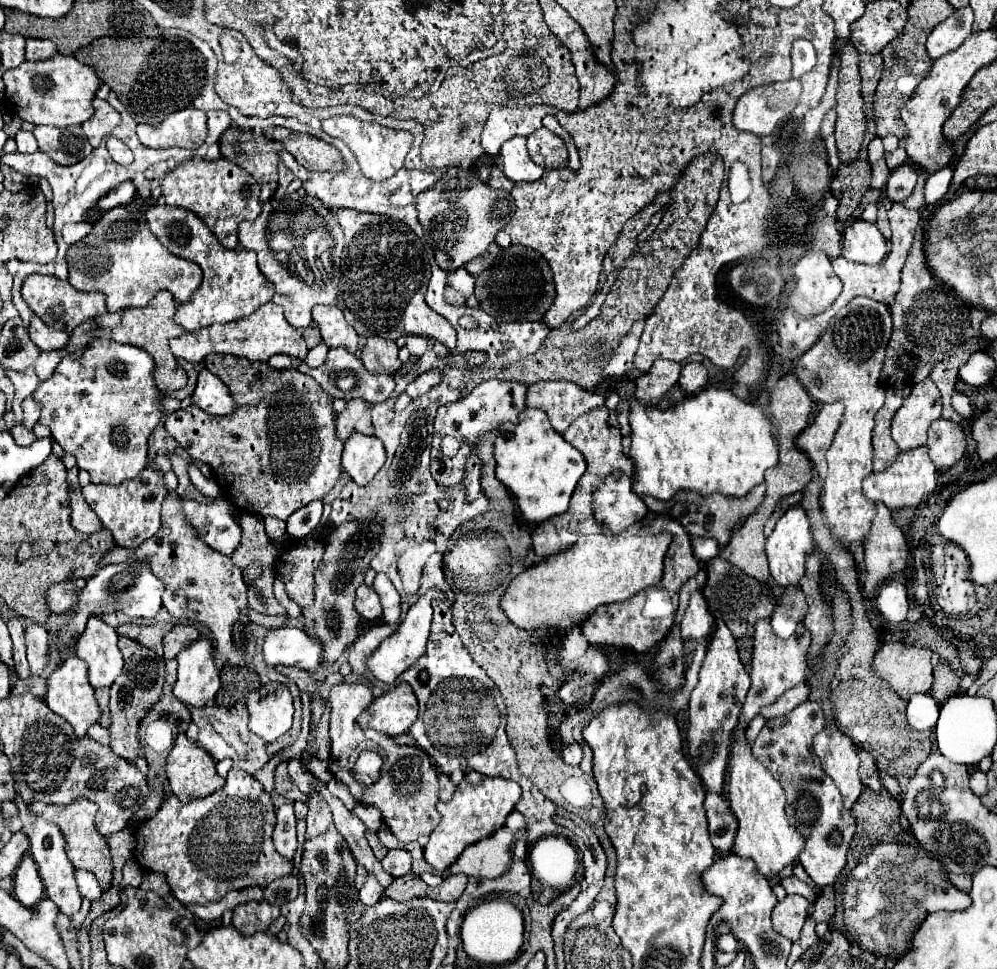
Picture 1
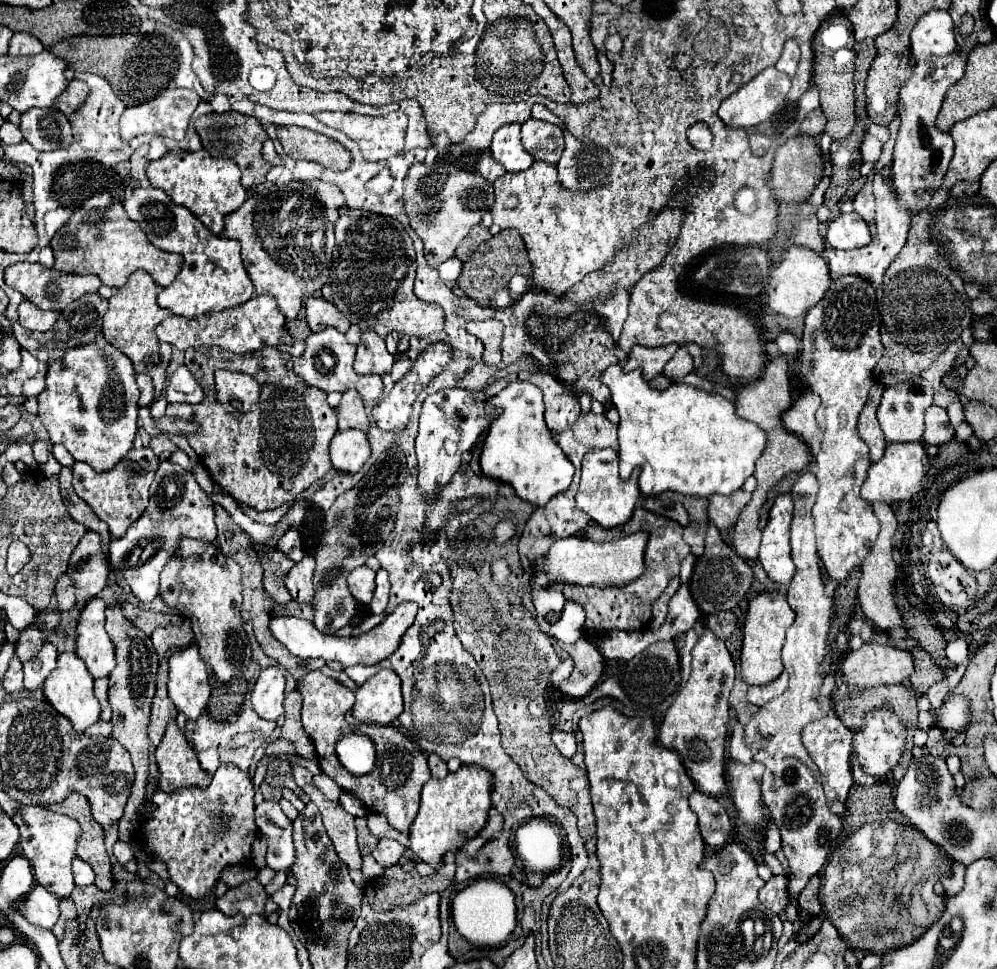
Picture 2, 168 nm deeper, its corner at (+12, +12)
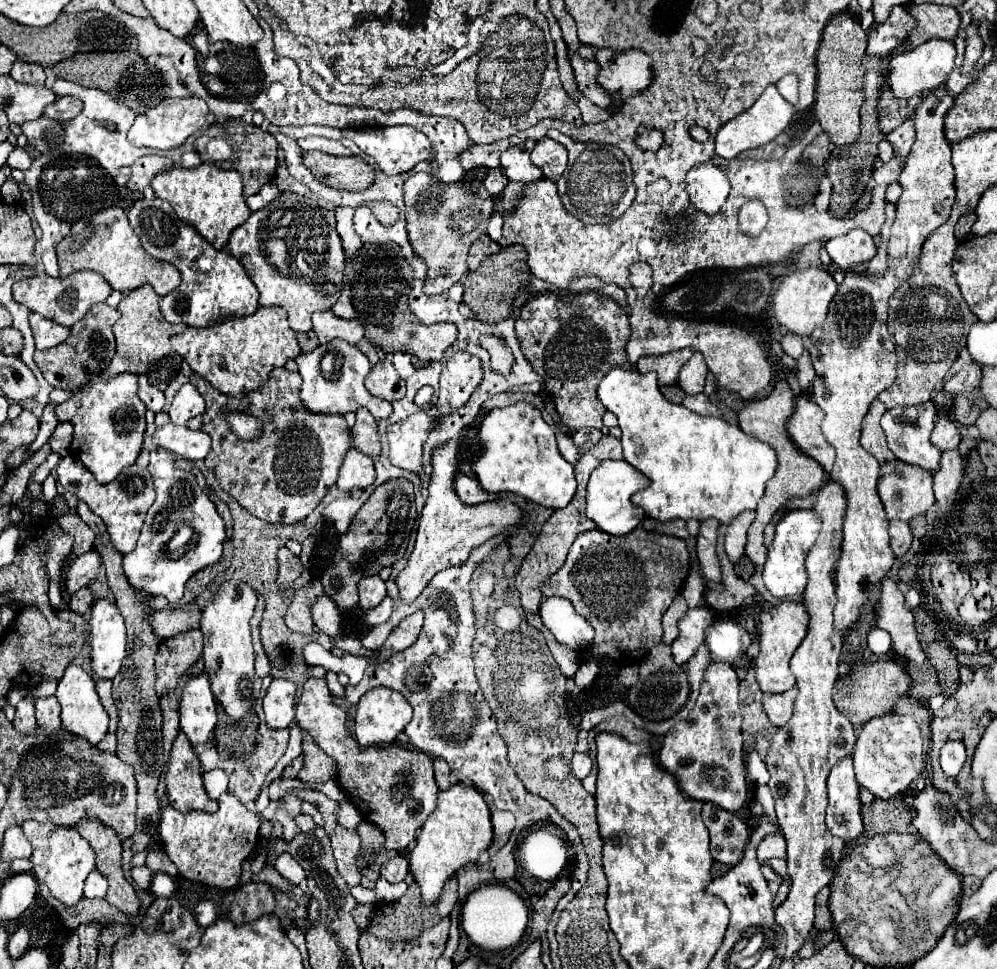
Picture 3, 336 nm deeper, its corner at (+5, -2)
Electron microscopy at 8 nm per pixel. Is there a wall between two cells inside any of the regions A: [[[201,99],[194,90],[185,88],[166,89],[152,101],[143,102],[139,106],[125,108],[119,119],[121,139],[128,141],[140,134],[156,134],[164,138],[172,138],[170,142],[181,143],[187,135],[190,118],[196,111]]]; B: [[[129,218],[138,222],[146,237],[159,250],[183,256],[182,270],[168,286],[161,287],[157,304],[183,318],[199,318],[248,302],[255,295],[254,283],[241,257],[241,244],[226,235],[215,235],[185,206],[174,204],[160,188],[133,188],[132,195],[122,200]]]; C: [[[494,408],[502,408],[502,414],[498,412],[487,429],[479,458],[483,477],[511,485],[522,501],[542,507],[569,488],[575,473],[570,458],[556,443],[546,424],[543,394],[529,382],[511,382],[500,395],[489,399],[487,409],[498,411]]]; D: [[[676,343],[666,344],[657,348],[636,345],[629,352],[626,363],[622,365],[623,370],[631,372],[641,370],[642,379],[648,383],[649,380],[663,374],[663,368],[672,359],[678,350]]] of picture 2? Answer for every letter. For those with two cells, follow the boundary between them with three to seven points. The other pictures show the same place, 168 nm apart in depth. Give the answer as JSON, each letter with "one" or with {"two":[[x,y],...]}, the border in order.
{"A":"one","B":"one","C":"one","D":"one"}

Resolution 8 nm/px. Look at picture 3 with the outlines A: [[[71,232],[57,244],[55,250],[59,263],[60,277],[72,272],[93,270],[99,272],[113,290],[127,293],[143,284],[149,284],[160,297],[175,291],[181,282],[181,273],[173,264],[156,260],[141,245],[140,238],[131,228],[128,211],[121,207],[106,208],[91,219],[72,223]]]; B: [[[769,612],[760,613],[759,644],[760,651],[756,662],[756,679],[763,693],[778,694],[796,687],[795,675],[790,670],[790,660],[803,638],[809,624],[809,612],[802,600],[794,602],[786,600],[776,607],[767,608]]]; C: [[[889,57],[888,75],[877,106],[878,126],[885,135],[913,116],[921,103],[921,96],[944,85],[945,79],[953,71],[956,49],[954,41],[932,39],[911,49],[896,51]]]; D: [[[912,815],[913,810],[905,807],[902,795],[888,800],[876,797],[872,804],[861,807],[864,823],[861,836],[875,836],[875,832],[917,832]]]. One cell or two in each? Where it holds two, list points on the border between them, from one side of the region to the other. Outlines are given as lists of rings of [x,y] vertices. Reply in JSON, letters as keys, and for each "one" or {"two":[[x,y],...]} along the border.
{"A":"one","B":"one","C":{"two":[[885,83],[891,94],[899,100],[905,101],[918,94],[920,96]]},"D":"one"}

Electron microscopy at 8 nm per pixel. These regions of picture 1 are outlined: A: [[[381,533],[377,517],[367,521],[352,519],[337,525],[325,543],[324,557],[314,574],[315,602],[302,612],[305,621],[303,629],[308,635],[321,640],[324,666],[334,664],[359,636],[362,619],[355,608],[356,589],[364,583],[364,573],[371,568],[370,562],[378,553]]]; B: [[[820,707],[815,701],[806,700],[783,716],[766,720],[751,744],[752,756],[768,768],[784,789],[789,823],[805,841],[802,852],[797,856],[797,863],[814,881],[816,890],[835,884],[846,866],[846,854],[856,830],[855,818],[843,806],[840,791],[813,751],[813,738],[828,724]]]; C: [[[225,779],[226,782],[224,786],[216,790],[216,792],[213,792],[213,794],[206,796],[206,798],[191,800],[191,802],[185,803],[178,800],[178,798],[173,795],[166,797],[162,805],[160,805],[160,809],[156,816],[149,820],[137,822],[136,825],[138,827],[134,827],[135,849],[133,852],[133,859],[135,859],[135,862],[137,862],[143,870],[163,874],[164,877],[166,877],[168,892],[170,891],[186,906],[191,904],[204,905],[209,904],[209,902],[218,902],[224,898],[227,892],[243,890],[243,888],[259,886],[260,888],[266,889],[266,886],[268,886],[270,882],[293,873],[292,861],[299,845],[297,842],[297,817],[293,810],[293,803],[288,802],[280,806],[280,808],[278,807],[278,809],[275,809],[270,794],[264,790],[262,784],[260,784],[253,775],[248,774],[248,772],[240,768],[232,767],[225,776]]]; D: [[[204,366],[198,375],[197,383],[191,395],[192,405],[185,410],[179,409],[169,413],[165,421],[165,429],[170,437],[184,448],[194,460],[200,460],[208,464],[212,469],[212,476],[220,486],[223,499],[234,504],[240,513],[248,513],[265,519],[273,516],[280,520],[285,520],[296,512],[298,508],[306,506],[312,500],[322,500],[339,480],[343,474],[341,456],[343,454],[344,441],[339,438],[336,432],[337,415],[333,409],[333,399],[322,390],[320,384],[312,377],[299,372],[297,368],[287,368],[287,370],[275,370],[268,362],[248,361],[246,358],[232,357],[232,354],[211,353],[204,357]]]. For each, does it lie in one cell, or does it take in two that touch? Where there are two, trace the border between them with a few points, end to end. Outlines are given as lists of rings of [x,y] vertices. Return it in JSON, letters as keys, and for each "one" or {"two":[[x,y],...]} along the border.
{"A":"one","B":"one","C":{"two":[[275,809],[275,824],[271,833],[273,847],[291,862]]},"D":{"two":[[206,367],[227,387],[235,407],[224,415],[213,415],[192,405]]}}

